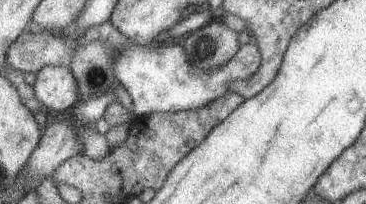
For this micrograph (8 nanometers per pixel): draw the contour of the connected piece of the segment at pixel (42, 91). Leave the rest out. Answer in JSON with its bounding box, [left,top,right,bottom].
[33,65,80,112]

